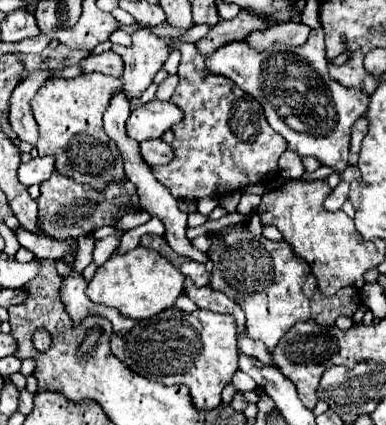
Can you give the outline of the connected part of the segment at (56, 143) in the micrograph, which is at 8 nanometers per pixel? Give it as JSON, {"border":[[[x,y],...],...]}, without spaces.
{"border":[[[88,73],[74,79],[48,79],[38,89],[38,95],[30,101],[40,133],[36,149],[38,155],[52,155],[56,159],[56,171],[60,175],[78,183],[90,183],[94,189],[102,189],[112,179],[124,179],[122,157],[112,141],[102,135],[102,109],[108,107],[116,91],[122,91],[122,81],[102,73]]]}

